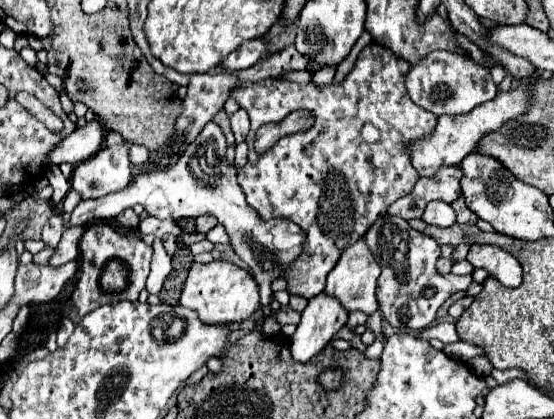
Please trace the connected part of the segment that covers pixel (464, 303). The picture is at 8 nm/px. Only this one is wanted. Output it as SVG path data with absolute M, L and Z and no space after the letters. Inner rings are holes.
M466 296L466 298L462 298L462 300L458 300L458 302L454 302L452 306L450 306L450 310L448 310L448 314L452 316L452 318L460 318L462 316L462 312L472 304L472 296Z

